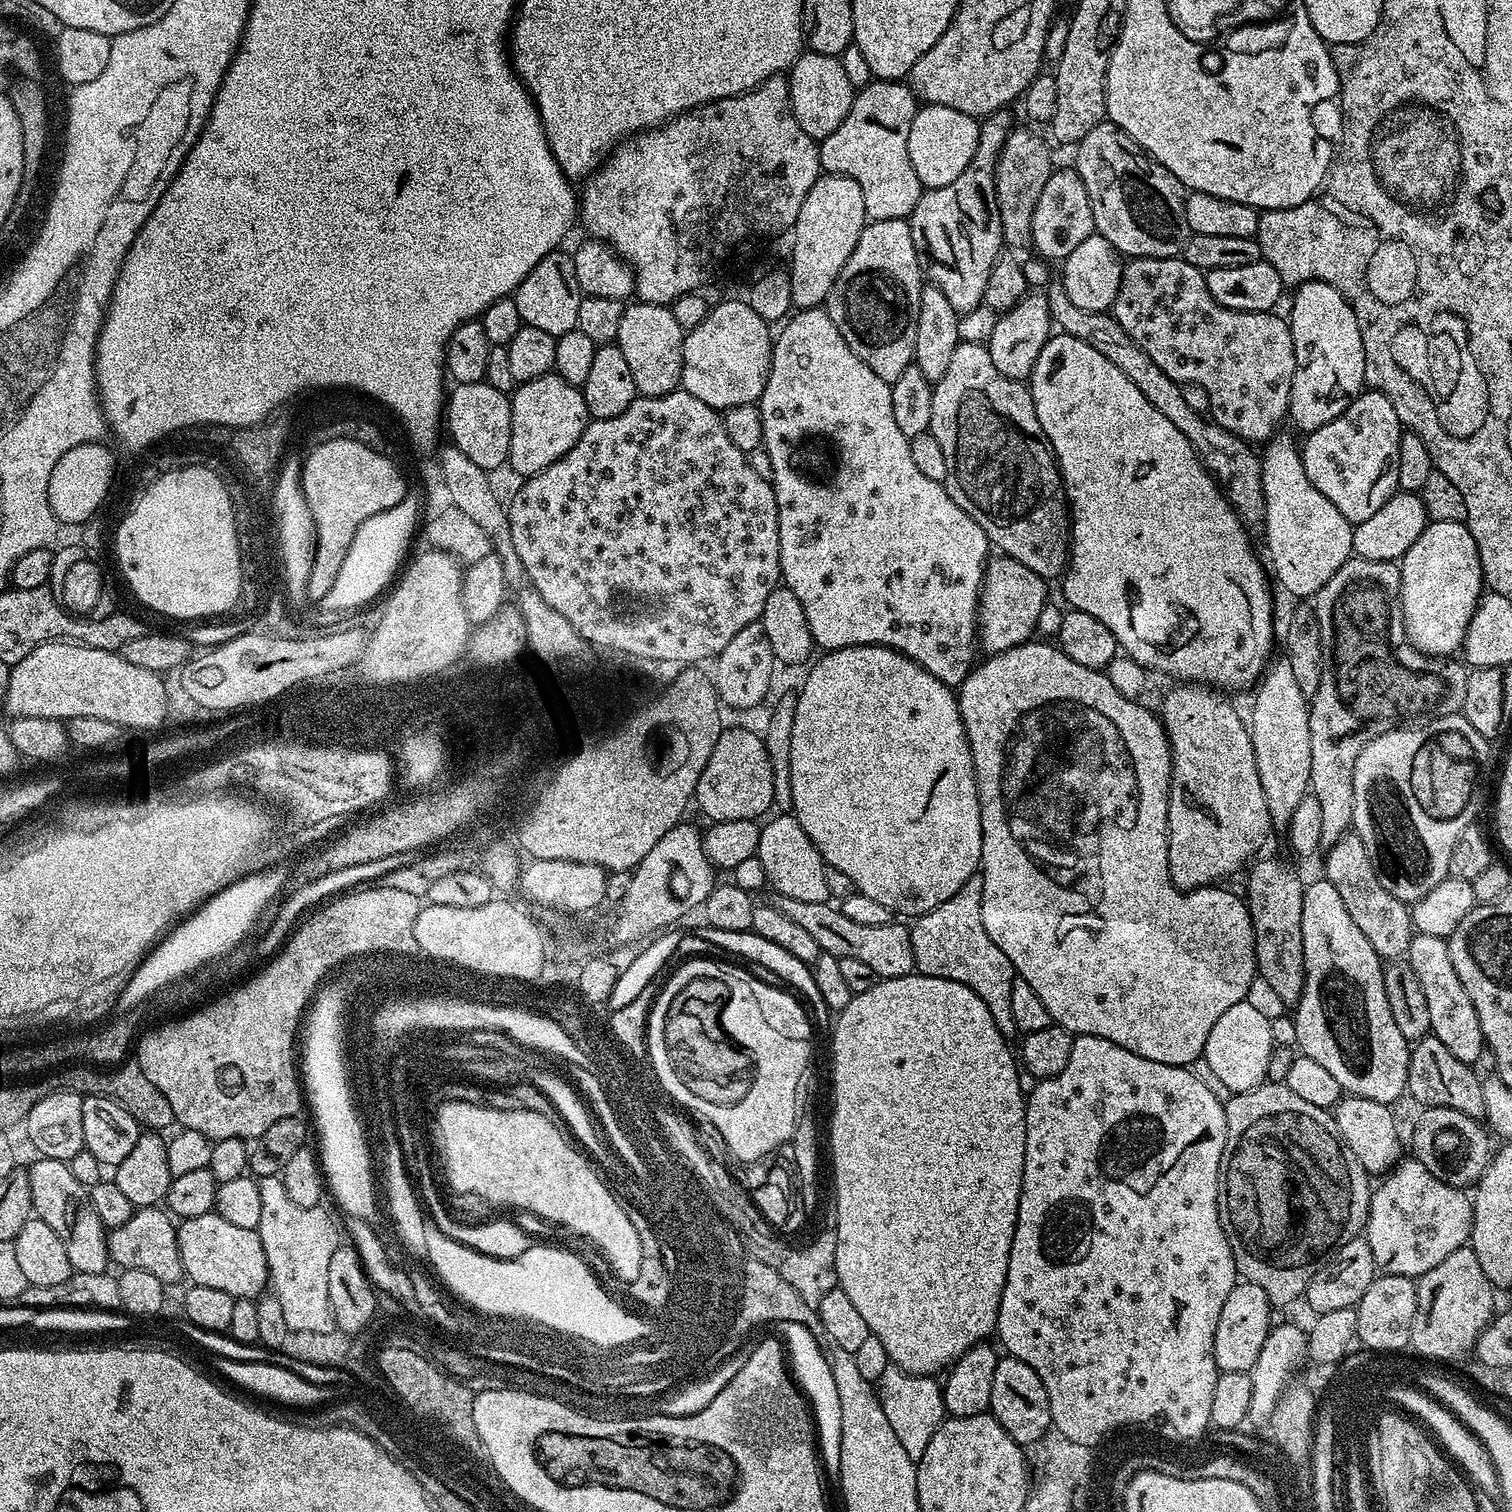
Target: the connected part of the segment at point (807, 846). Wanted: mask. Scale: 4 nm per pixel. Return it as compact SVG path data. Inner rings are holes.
M776 814L773 820L760 829L760 841L756 857L762 862L762 870L766 870L766 878L771 891L777 896L798 898L802 902L829 903L826 890L826 865L822 854L806 838L806 830L796 821L795 815Z

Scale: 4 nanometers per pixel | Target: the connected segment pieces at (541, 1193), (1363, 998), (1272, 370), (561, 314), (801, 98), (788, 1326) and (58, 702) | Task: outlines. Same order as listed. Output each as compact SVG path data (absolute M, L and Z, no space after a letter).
M464 1101L443 1102L434 1113L436 1148L440 1151L441 1162L444 1163L448 1184L454 1191L465 1192L468 1196L481 1196L482 1199L489 1200L492 1204L501 1204L504 1208L521 1208L524 1214L540 1217L552 1226L561 1224L562 1227L585 1236L590 1243L597 1244L618 1279L629 1282L641 1279L642 1247L633 1223L627 1218L627 1211L622 1210L617 1202L615 1191L600 1181L601 1173L593 1167L589 1157L577 1151L572 1152L560 1140L560 1136L557 1136L560 1128L555 1119L547 1120L542 1114L522 1109L507 1112Z
M1317 878L1313 884L1309 883L1304 889L1304 897L1302 898L1302 946L1304 947L1304 973L1306 974L1306 982L1302 990L1302 998L1294 1009L1294 1019L1296 1022L1295 1047L1303 1055L1314 1058L1314 1062L1319 1062L1340 1083L1341 1089L1347 1095L1370 1098L1370 1102L1382 1102L1389 1106L1395 1105L1395 1100L1400 1095L1402 1097L1405 1095L1408 1086L1410 1041L1402 1036L1401 1031L1398 1030L1397 1023L1394 1022L1393 1015L1390 1014L1390 1005L1386 1000L1386 988L1383 985L1384 968L1382 967L1379 954L1374 950L1374 946L1370 946L1370 941L1366 939L1366 934L1362 934L1362 930L1358 930L1354 918L1350 918L1350 914L1346 910L1346 905L1342 902L1342 894L1338 894L1338 890L1334 890L1332 883L1323 878Z
M1138 256L1129 259L1124 264L1120 289L1116 295L1116 300L1112 303L1110 311L1114 319L1122 326L1122 330L1126 330L1126 334L1130 334L1130 338L1134 338L1134 342L1138 342L1138 346L1142 346L1142 350L1146 350L1146 354L1150 354L1150 359L1162 371L1170 374L1172 380L1175 380L1181 386L1185 384L1197 384L1198 386L1202 386L1202 390L1206 390L1206 394L1212 403L1210 416L1211 419L1216 421L1218 426L1230 430L1238 438L1248 441L1253 446L1271 440L1273 436L1281 431L1280 423L1285 423L1288 414L1290 386L1294 382L1294 374L1296 373L1296 365L1298 363L1298 353L1294 350L1292 331L1288 329L1288 320L1285 317L1276 316L1277 313L1275 311L1243 312L1242 310L1230 310L1226 306L1214 302L1214 294L1210 294L1210 290L1206 286L1205 273L1201 272L1199 268L1190 266L1190 262L1186 262L1183 258L1174 256L1167 256L1161 260L1155 260L1149 256Z
M564 250L546 254L524 281L516 288L514 299L518 306L518 314L524 324L538 326L538 330L546 330L551 336L561 336L575 329L578 322L578 306L582 293L578 286L578 274L574 274L574 262L571 255Z
M811 50L801 52L799 58L792 63L787 73L790 86L790 102L794 110L794 118L798 118L798 126L810 134L814 141L825 140L850 114L850 106L854 89L850 78L846 78L846 70L842 70L839 56L827 56Z
M782 1321L777 1323L777 1335L785 1345L789 1371L797 1387L804 1393L813 1415L816 1426L818 1456L825 1477L832 1482L839 1481L841 1472L841 1440L842 1440L842 1402L835 1385L834 1374L830 1371L827 1353L816 1342L814 1334L804 1324L796 1321Z
M49 642L29 648L21 655L17 664L11 665L10 682L6 690L3 707L12 711L13 717L50 718L61 722L79 715L102 718L112 722L117 729L124 728L156 728L167 721L167 700L169 686L164 685L165 677L159 672L142 670L131 662L126 662L119 652L107 652L97 648L88 648L85 644L71 642Z

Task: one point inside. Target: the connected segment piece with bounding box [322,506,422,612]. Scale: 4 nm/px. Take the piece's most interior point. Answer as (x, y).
(382, 541)

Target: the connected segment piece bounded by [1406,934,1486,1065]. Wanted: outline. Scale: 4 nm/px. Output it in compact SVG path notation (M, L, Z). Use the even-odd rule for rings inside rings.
M1430 934L1413 935L1406 961L1413 968L1418 983L1422 986L1422 992L1426 996L1427 1009L1430 1010L1431 1035L1436 1036L1438 1042L1442 1042L1442 1046L1446 1046L1446 1050L1454 1054L1454 1058L1458 1058L1464 1064L1475 1065L1476 1059L1482 1054L1485 1055L1486 1052L1484 1035L1482 1026L1478 1022L1478 1010L1474 1010L1474 1002L1470 1002L1470 994L1466 994L1466 986L1462 986L1462 981L1458 979L1458 973L1454 971L1454 962L1450 962L1447 939Z

